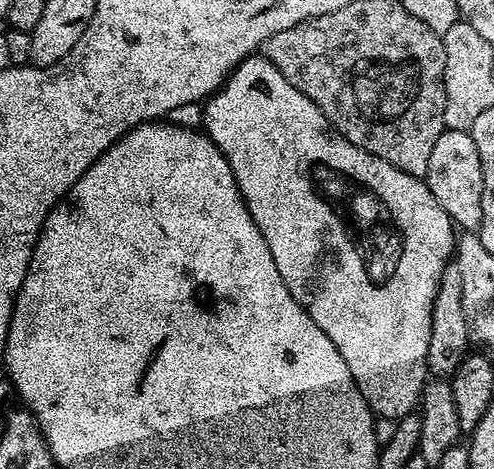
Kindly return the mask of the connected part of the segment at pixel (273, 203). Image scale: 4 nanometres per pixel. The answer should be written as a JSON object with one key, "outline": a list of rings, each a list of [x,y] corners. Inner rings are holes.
{"outline":[[[252,54],[235,67],[223,87],[206,101],[201,124],[206,135],[211,137],[211,141],[222,150],[223,157],[229,162],[249,214],[253,218],[253,222],[257,222],[257,226],[273,254],[273,262],[277,262],[277,270],[281,270],[281,278],[285,282],[289,294],[293,294],[296,302],[302,308],[307,309],[309,318],[313,318],[313,322],[317,322],[317,326],[321,326],[321,330],[325,330],[325,334],[329,334],[333,346],[337,346],[337,350],[341,350],[341,358],[345,358],[345,366],[349,366],[349,374],[353,374],[356,386],[367,399],[368,408],[372,413],[393,421],[412,415],[420,403],[423,385],[429,379],[427,355],[429,354],[431,311],[434,308],[434,300],[437,298],[442,272],[447,264],[452,263],[457,243],[457,228],[451,215],[443,209],[441,202],[437,202],[437,198],[433,198],[429,186],[420,177],[411,176],[408,172],[401,171],[397,166],[353,146],[353,142],[340,136],[328,124],[319,107],[308,96],[301,94],[301,90],[293,87],[283,77],[281,70],[277,70],[277,66],[273,66],[268,60],[263,59],[262,55]],[[343,192],[352,192],[360,200],[360,204],[355,209],[331,208],[331,204],[337,203],[342,198]],[[331,224],[335,227],[335,248],[339,252],[331,252]]]}

